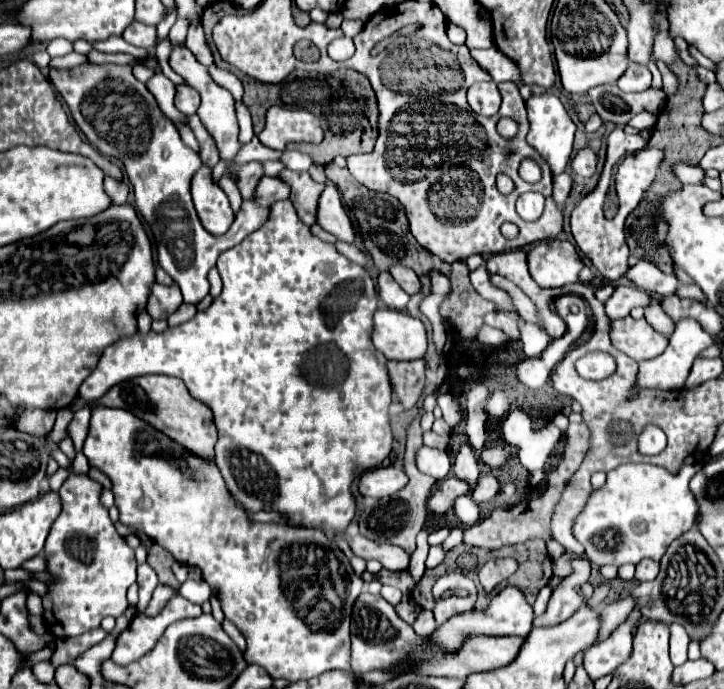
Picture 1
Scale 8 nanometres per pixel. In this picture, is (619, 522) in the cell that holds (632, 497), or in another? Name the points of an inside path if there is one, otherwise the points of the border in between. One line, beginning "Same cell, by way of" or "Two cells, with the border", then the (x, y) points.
Same cell, by way of (631, 510)

